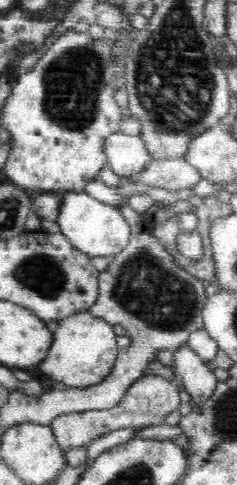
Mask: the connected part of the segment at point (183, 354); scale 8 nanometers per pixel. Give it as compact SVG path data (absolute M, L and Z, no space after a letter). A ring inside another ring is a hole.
M184 343L173 354L178 378L181 378L185 390L191 395L191 403L204 404L216 390L218 379L213 370L206 365L188 343Z

